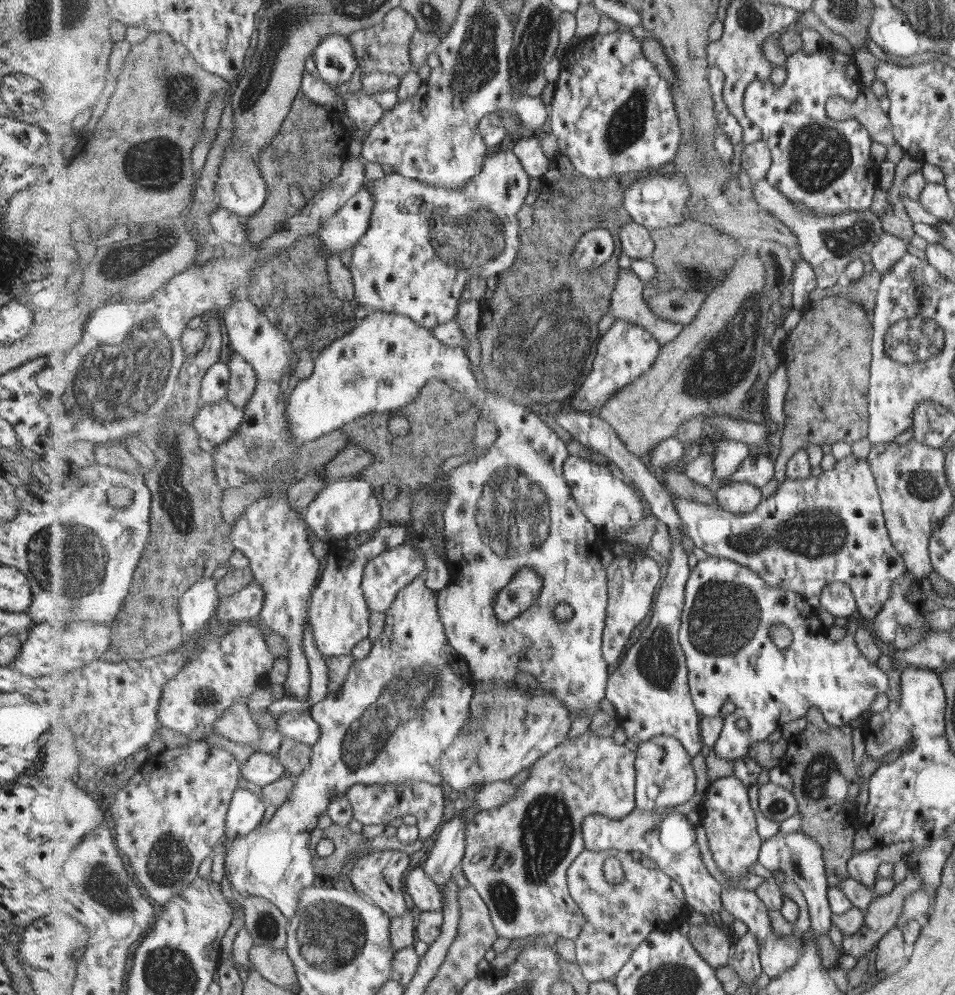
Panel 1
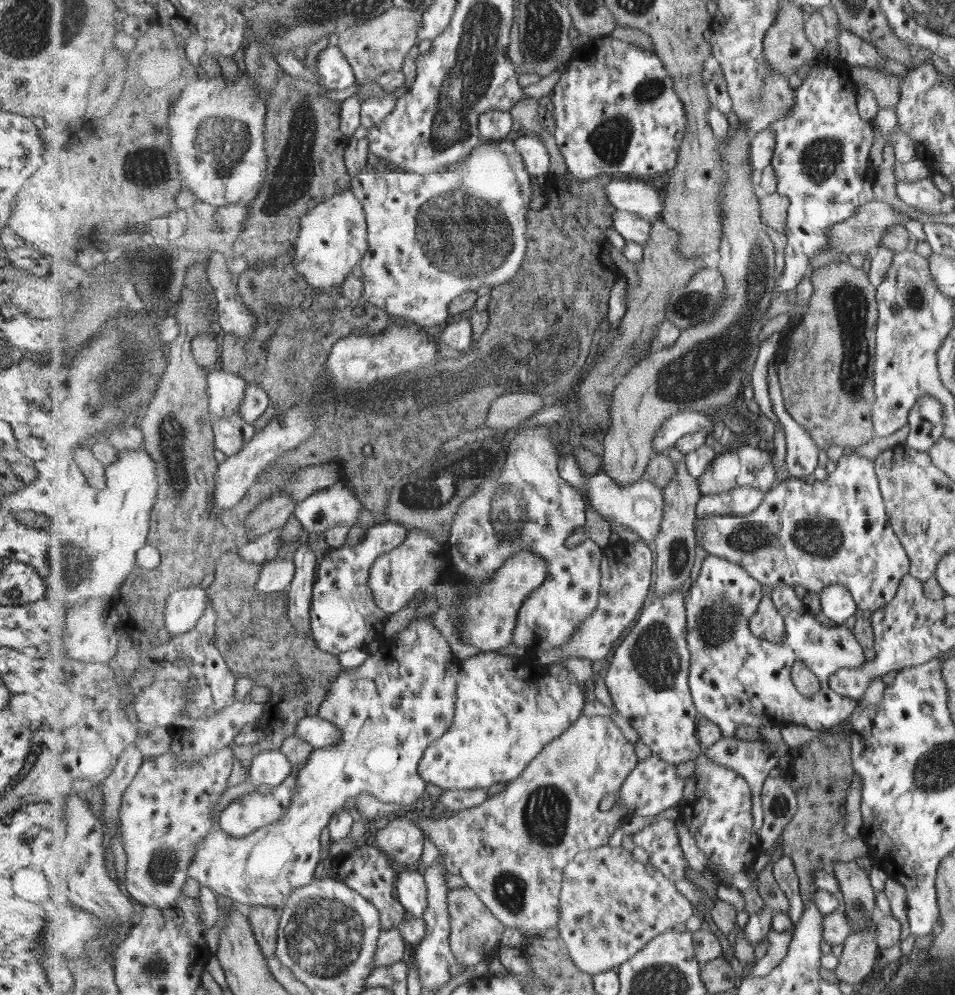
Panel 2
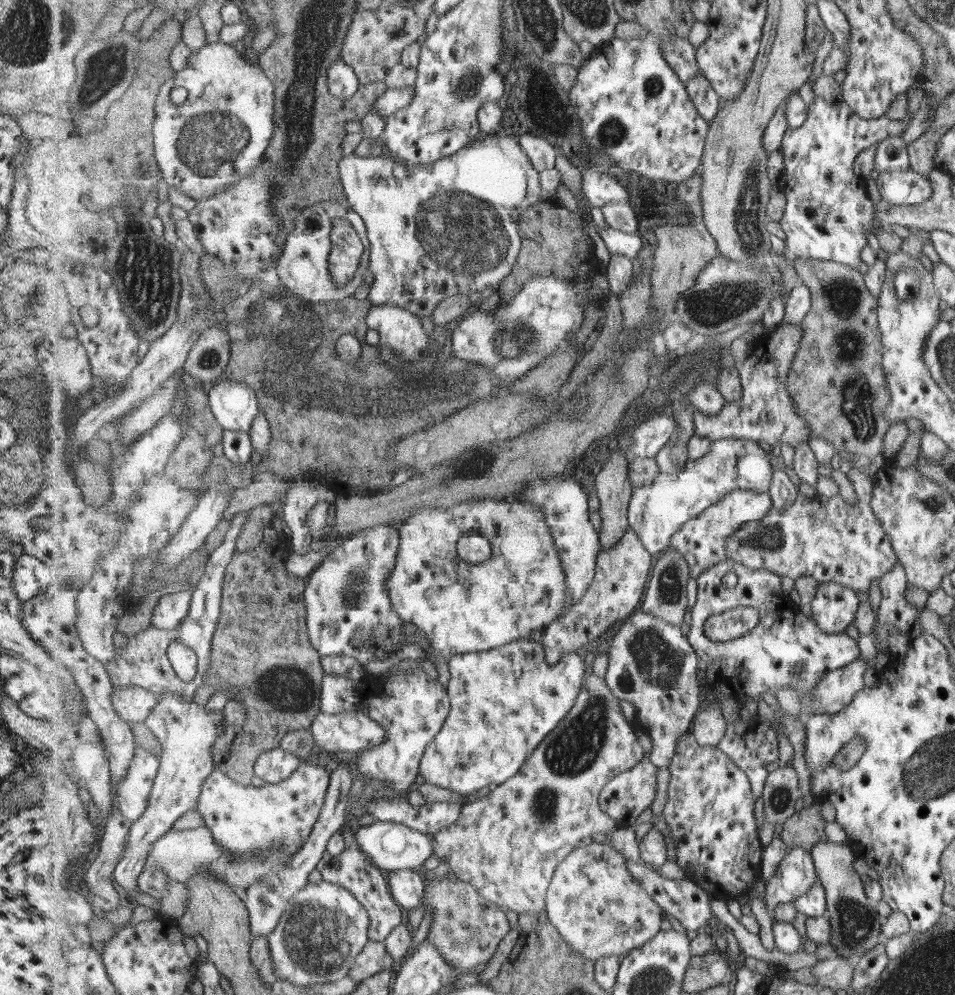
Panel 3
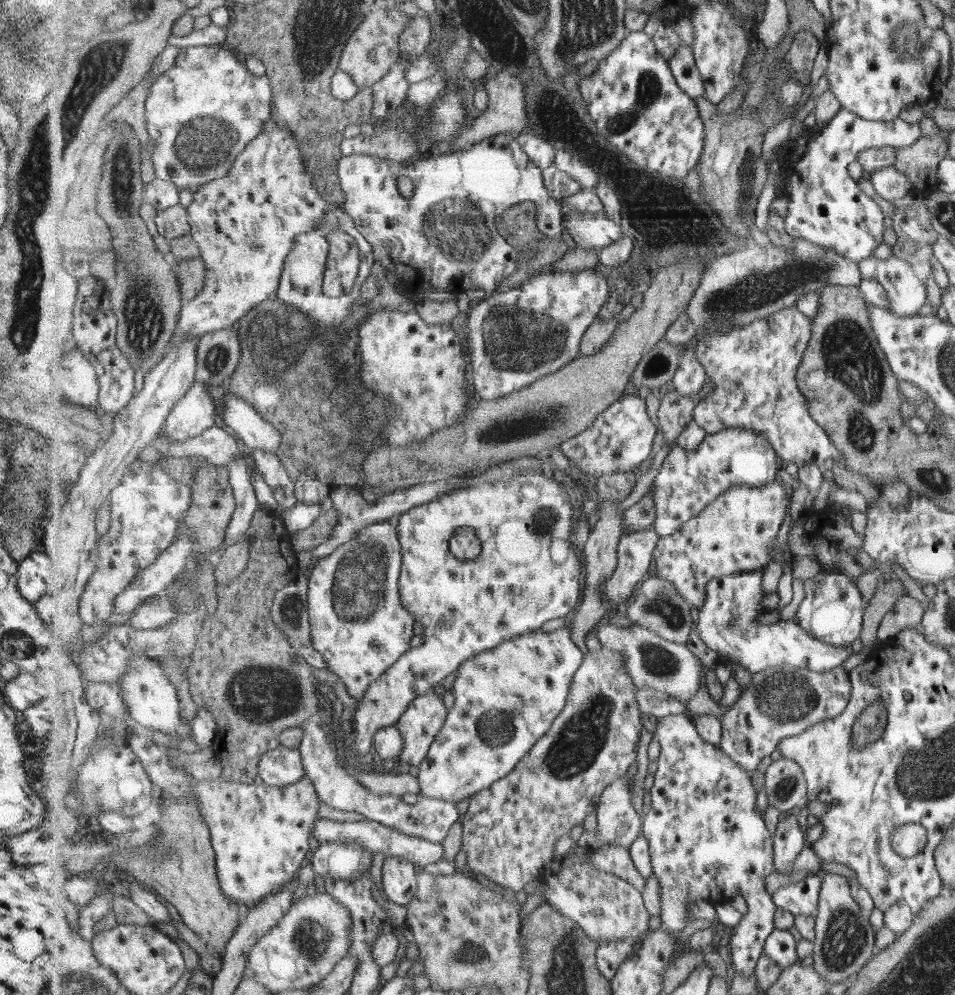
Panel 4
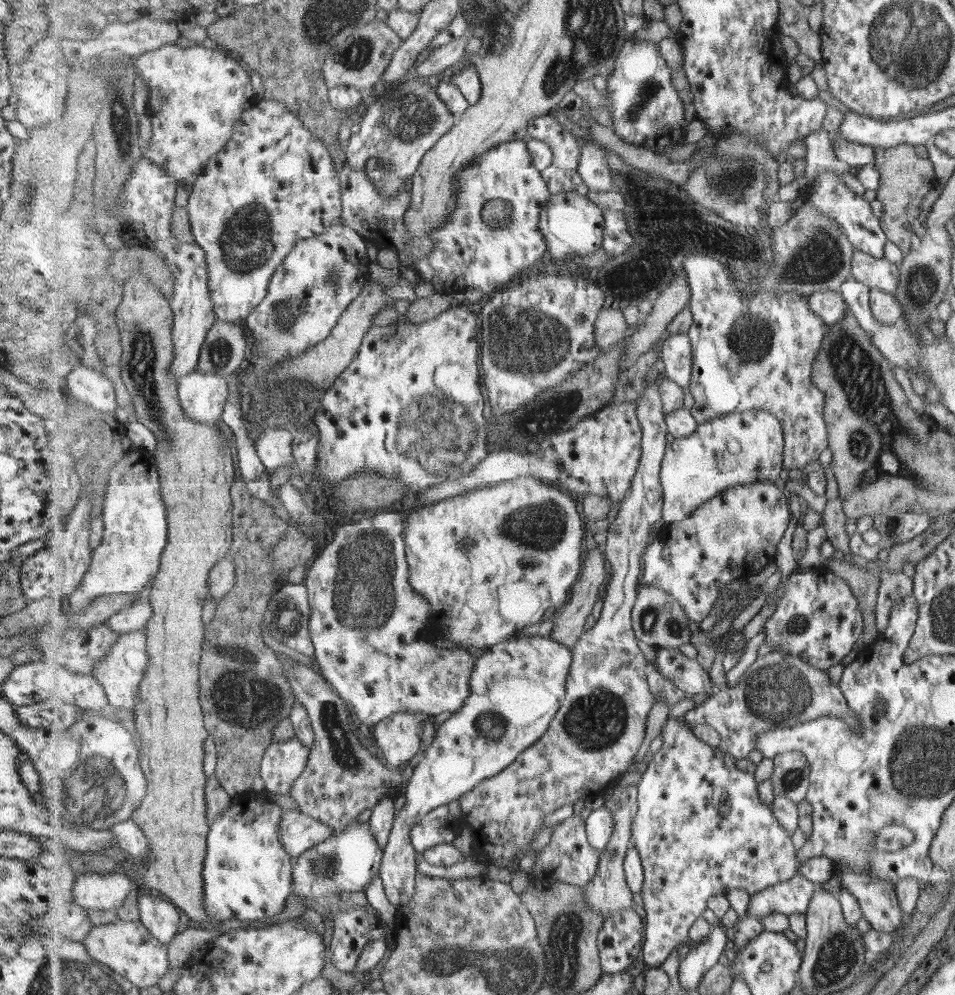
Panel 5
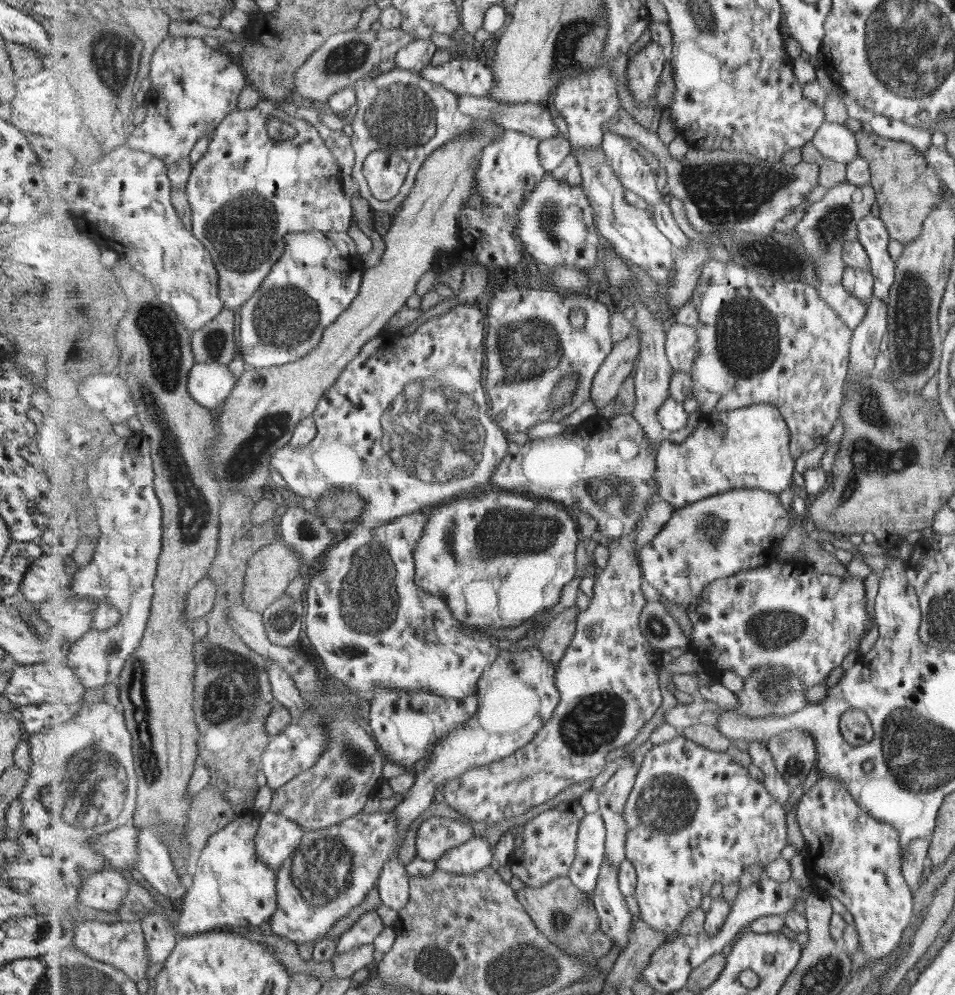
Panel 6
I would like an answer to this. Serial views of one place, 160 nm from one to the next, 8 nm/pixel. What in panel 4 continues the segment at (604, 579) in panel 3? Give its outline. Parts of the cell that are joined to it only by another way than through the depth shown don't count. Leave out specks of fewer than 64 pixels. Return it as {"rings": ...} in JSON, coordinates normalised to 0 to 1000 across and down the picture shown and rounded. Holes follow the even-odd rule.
{"rings":[[[684,531],[677,534],[654,536],[647,551],[647,570],[640,583],[634,585],[637,603],[644,609],[657,607],[663,601],[669,585],[675,584],[680,573],[684,573],[684,555],[692,539]]]}

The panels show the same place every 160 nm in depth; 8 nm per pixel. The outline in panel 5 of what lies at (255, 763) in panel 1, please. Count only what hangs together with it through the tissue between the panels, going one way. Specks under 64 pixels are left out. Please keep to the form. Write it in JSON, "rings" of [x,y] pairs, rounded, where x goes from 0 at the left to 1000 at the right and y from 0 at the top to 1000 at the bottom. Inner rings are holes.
{"rings":[[[312,740],[298,746],[285,745],[284,752],[275,761],[275,772],[272,772],[277,794],[285,798],[303,799],[321,772],[325,756],[326,753]]]}

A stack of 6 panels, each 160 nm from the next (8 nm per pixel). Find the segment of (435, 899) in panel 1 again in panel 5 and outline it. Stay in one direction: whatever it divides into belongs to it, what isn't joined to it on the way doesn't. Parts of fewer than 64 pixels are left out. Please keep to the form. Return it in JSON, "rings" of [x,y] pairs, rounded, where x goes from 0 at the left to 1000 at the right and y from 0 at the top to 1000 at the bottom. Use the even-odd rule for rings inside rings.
{"rings":[[[550,638],[520,646],[511,650],[499,662],[492,681],[493,697],[488,707],[459,730],[454,747],[446,754],[444,762],[432,773],[428,789],[423,796],[425,806],[412,826],[407,847],[402,853],[402,862],[398,881],[401,883],[404,899],[415,911],[419,912],[429,907],[436,897],[437,868],[440,859],[435,855],[430,845],[430,834],[441,826],[443,820],[455,815],[462,810],[481,805],[485,799],[495,795],[509,783],[520,780],[534,771],[543,759],[572,738],[588,711],[593,702],[594,680],[601,665],[601,653],[577,639]]]}

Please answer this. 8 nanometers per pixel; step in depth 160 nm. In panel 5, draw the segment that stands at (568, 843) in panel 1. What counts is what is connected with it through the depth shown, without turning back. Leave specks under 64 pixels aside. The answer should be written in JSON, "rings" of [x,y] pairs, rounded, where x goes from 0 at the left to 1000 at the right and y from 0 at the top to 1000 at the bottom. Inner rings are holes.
{"rings":[[[689,376],[686,382],[677,386],[679,390],[666,403],[668,419],[673,429],[672,461],[667,476],[662,482],[661,492],[647,514],[647,519],[638,528],[634,559],[641,572],[640,581],[635,590],[632,607],[626,624],[618,633],[612,634],[607,644],[600,651],[601,665],[593,683],[593,702],[588,704],[588,711],[566,745],[555,750],[550,758],[543,759],[543,762],[530,774],[514,783],[509,783],[495,795],[481,803],[485,827],[496,836],[497,844],[494,854],[497,856],[497,861],[509,867],[530,871],[539,862],[546,861],[543,857],[552,853],[560,844],[560,838],[569,834],[571,822],[575,818],[579,818],[581,814],[595,808],[605,813],[609,805],[638,795],[641,787],[657,777],[675,744],[677,722],[687,704],[677,685],[675,673],[679,673],[680,669],[667,645],[662,613],[672,589],[674,572],[671,569],[674,569],[674,555],[679,551],[684,529],[692,523],[695,516],[695,492],[691,478],[693,464],[701,448],[698,436],[702,435],[690,390],[694,380],[694,377]]]}

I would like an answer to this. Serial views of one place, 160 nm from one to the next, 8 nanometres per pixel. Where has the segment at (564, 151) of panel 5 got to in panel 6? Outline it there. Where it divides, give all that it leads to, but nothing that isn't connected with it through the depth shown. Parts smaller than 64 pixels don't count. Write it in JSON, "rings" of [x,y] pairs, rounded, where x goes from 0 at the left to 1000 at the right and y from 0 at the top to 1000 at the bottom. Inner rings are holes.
{"rings":[[[493,95],[481,96],[481,110],[497,120],[504,118],[509,122],[518,122],[531,130],[549,133],[566,141],[588,136],[579,123],[579,115],[569,106],[543,103],[533,106],[513,97]]]}

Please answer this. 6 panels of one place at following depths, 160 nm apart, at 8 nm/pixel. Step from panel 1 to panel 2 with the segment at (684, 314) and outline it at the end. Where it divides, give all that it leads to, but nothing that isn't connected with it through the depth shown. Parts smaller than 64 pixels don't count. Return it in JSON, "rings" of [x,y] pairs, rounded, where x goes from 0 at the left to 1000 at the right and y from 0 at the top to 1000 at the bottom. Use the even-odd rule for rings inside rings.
{"rings":[[[739,268],[703,297],[698,321],[714,334],[747,322],[759,303],[760,281],[753,268]]]}

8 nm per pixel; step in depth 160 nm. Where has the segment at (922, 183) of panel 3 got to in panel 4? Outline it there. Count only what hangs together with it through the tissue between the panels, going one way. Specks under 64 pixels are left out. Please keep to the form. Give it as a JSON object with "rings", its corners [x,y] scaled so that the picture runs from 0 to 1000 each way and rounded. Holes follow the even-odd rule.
{"rings":[[[937,166],[914,173],[911,176],[911,183],[915,191],[929,202],[946,199],[952,192],[960,193],[954,182],[942,173],[938,172]]]}

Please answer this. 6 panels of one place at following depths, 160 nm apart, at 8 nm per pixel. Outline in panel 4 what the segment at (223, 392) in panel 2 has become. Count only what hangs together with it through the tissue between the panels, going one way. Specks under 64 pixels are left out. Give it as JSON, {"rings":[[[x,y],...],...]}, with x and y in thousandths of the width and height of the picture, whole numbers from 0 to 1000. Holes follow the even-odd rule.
{"rings":[[[242,393],[234,399],[232,422],[243,430],[259,450],[288,456],[292,452],[294,436],[290,427],[277,421],[277,417],[254,398]]]}

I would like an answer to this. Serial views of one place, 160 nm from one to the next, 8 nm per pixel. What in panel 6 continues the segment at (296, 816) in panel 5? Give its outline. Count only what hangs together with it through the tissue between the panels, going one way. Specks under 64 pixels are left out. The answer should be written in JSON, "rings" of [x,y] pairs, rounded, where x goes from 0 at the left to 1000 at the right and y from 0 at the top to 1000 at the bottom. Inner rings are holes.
{"rings":[[[290,816],[279,817],[273,821],[273,831],[267,843],[271,866],[292,874],[298,864],[311,855],[320,836],[317,830]]]}

